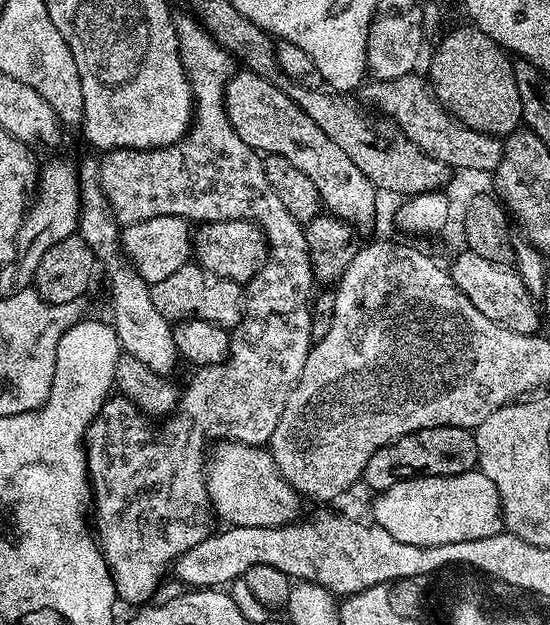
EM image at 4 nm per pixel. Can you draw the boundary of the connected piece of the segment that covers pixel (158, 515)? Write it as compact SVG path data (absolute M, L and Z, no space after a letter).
M188 16L175 21L180 41L180 61L184 73L188 75L194 101L194 119L188 135L183 136L177 144L165 148L113 148L105 151L104 161L101 159L98 164L100 188L112 207L117 224L121 226L143 220L146 214L156 213L181 216L189 222L248 220L258 225L268 237L268 260L246 285L244 315L240 317L239 324L231 329L228 356L220 364L193 371L192 381L185 392L183 389L176 411L161 423L164 424L161 428L153 417L147 416L134 402L116 394L102 406L84 438L94 516L96 512L94 532L108 568L112 571L117 597L123 603L125 600L135 606L147 605L153 599L151 596L159 590L164 575L167 572L169 575L176 559L198 546L198 542L211 536L214 531L214 509L208 497L206 475L208 436L212 442L227 438L239 444L267 445L282 418L282 410L286 410L286 398L290 398L302 374L302 366L306 366L308 350L314 343L314 277L304 225L290 218L270 178L266 178L261 153L242 142L230 122L228 111L224 109L224 91L234 75L233 53L227 52L210 36L198 19Z

